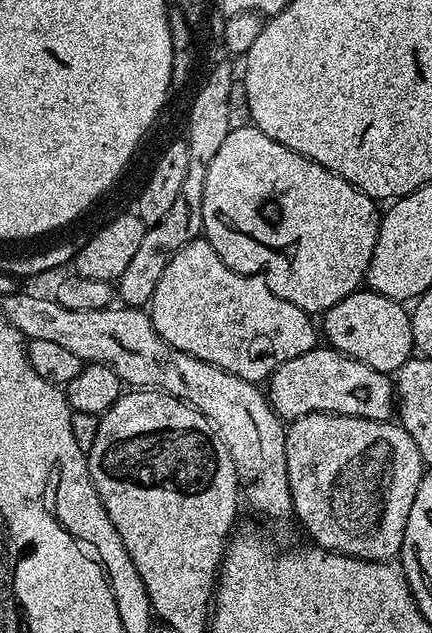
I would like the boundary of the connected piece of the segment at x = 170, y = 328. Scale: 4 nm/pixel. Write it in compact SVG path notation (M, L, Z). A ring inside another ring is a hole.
M204 238L188 241L167 259L152 290L148 315L156 334L166 344L251 382L265 381L284 362L292 362L292 358L300 358L300 354L308 354L308 350L316 347L316 324L310 321L313 320L311 313L292 306L284 298L276 298L261 276L241 276L232 271Z

